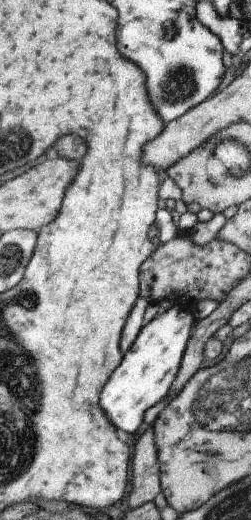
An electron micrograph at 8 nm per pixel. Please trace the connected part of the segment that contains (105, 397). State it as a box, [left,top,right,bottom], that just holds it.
[101,305,196,434]

